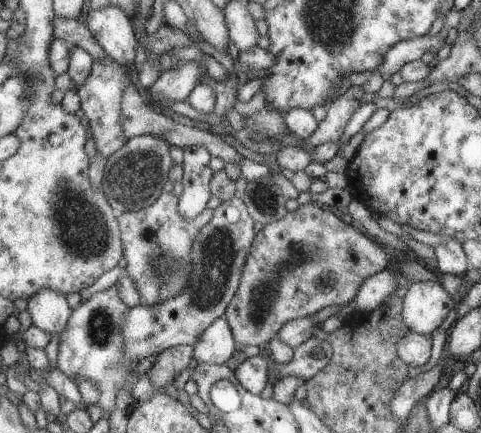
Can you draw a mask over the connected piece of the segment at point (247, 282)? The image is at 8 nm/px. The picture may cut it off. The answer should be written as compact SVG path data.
M310 201L300 205L294 212L287 212L284 219L266 225L255 235L236 294L232 296L224 316L238 347L258 347L271 342L286 322L311 317L329 306L352 304L362 282L392 264L390 255L378 243L370 240L350 223L340 220L328 210L328 206Z

